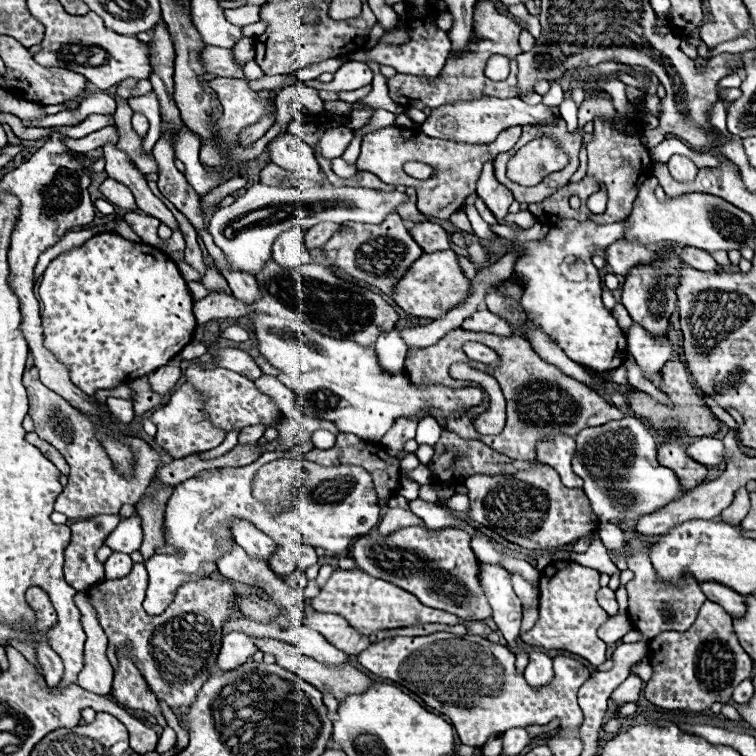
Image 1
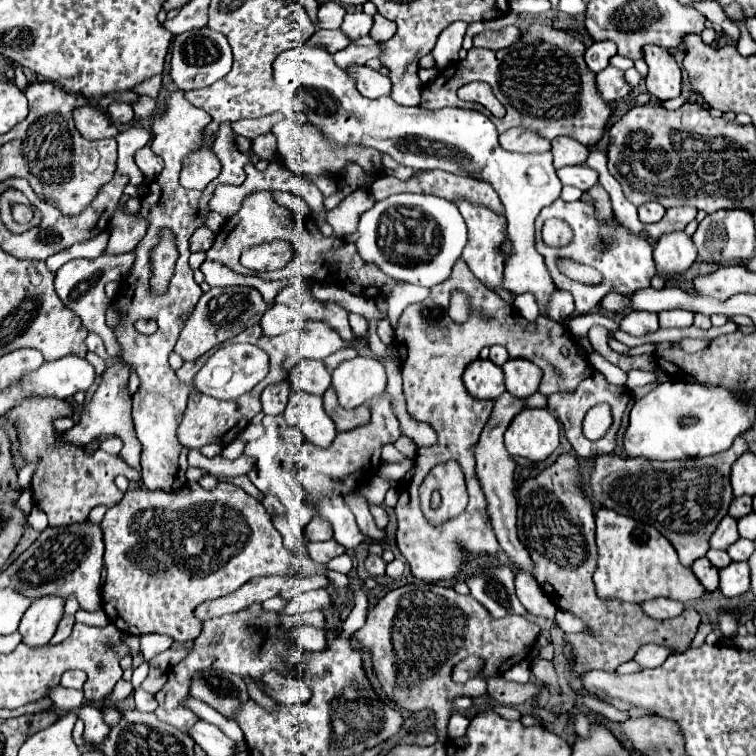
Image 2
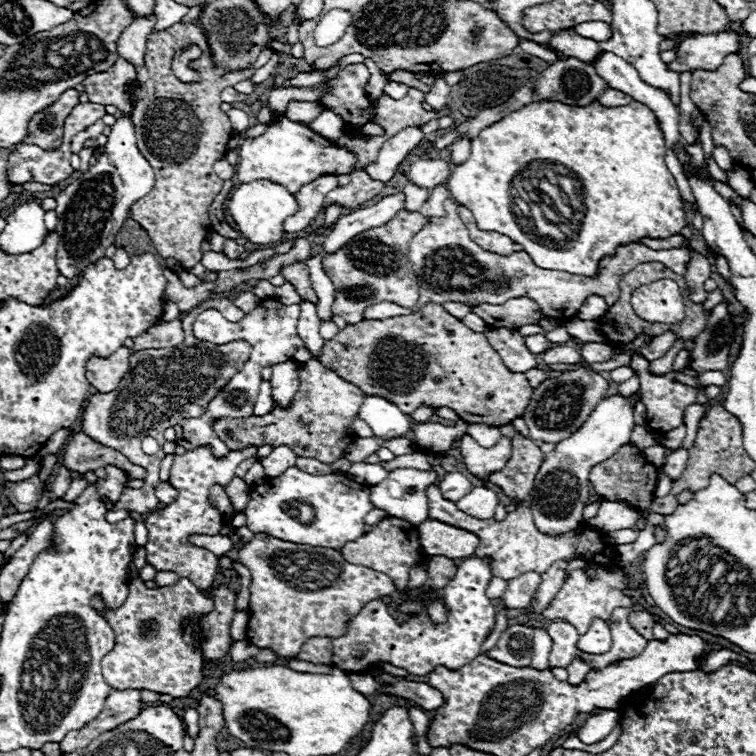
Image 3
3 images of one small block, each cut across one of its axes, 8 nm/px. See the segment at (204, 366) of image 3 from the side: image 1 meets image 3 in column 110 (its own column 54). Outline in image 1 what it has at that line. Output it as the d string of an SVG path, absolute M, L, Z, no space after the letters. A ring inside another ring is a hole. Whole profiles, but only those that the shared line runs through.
M34 366L24 370L24 386L28 390L28 400L30 400L28 414L34 420L34 432L42 440L48 440L48 444L52 444L70 464L68 484L64 486L64 490L56 498L54 510L66 514L70 520L80 520L80 518L92 518L98 514L118 514L118 510L124 504L134 506L144 496L144 492L146 492L146 488L148 488L148 484L158 468L158 462L160 462L158 452L152 450L140 438L124 440L138 454L138 460L134 466L134 478L126 480L126 478L116 474L112 460L108 458L108 454L104 452L104 448L96 440L96 428L94 428L92 420L88 416L80 414L76 408L72 408L62 396L58 396L50 388L46 388L40 382Z

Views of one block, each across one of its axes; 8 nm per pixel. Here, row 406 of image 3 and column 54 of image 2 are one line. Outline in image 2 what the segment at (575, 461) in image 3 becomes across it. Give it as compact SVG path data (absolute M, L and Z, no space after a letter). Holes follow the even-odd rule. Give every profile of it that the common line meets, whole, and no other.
M42 596L30 604L18 628L24 638L24 644L44 646L50 642L62 620L64 602L66 600L60 596Z

